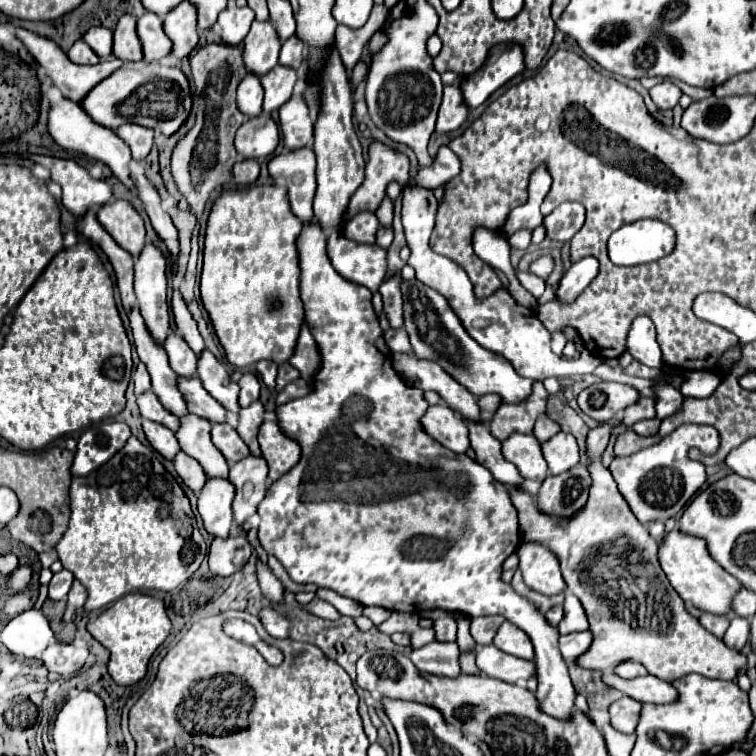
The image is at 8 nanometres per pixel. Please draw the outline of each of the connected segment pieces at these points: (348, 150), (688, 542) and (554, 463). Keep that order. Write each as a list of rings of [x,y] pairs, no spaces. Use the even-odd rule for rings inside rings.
[[[332,49],[332,61],[328,61],[328,69],[320,73],[320,81],[324,85],[324,97],[320,105],[320,117],[314,125],[314,147],[312,147],[316,153],[316,177],[318,177],[314,215],[322,229],[342,229],[350,197],[364,181],[366,161],[362,157],[362,145],[358,141],[352,123],[352,107],[354,107],[352,91],[348,85],[346,69],[336,49]]]
[[[674,529],[674,531],[670,531],[670,533],[664,535],[664,539],[660,543],[658,559],[660,559],[660,565],[662,565],[668,581],[672,583],[672,587],[676,589],[676,593],[682,599],[694,603],[700,611],[730,613],[730,609],[732,609],[732,597],[734,597],[736,589],[740,589],[740,581],[736,581],[730,573],[726,573],[710,557],[704,539],[692,537],[692,535],[686,535],[686,533]]]
[[[560,431],[556,437],[544,441],[542,443],[542,453],[544,453],[544,459],[548,463],[548,471],[552,475],[564,473],[580,461],[578,443],[576,443],[574,435],[564,433],[564,431]]]

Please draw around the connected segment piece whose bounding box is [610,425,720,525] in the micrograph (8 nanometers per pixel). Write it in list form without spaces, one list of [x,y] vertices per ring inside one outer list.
[[[680,425],[656,445],[640,449],[638,453],[632,453],[628,457],[614,457],[610,465],[612,477],[640,523],[646,525],[654,519],[666,521],[670,517],[676,517],[688,505],[694,493],[704,485],[706,467],[700,461],[688,459],[688,449],[692,445],[707,445],[693,448],[698,448],[707,455],[714,454],[720,445],[719,433],[708,425]]]

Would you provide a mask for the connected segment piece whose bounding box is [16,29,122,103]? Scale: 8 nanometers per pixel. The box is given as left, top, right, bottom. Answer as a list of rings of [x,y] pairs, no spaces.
[[[16,29],[16,35],[18,35],[18,39],[28,47],[28,51],[36,57],[36,61],[46,69],[46,73],[48,73],[48,77],[52,77],[52,83],[62,91],[62,95],[66,97],[66,99],[70,99],[70,101],[74,101],[74,103],[80,103],[98,83],[102,83],[106,77],[110,77],[116,69],[120,69],[122,67],[122,61],[120,59],[110,59],[110,61],[100,61],[98,65],[90,65],[90,67],[84,67],[84,65],[76,65],[76,63],[72,63],[68,57],[66,57],[66,53],[54,43],[54,41],[50,41],[50,39],[46,39],[46,37],[40,37],[40,35],[36,35],[36,33],[32,33],[32,31],[26,31],[26,29]]]

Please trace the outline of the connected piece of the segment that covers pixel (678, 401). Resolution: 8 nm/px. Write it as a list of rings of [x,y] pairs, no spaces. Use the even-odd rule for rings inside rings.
[[[662,373],[656,379],[658,381],[658,385],[656,385],[656,393],[658,393],[658,397],[656,397],[656,413],[658,413],[660,421],[666,419],[666,417],[672,417],[674,413],[678,413],[682,409],[682,403],[684,403],[684,395],[678,389],[670,387],[664,381],[664,377],[666,377],[666,373]]]

